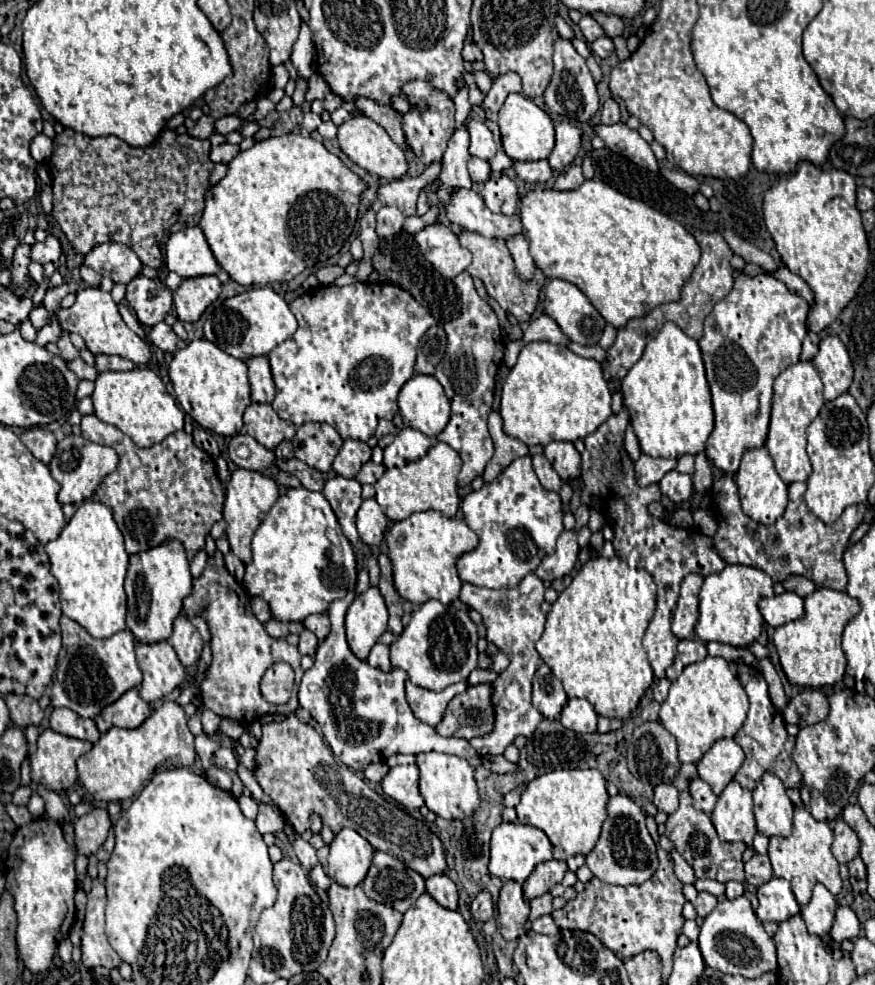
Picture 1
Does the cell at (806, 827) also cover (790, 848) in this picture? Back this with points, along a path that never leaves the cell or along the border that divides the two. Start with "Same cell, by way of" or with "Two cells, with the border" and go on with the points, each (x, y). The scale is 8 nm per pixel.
Same cell, by way of (800, 841)

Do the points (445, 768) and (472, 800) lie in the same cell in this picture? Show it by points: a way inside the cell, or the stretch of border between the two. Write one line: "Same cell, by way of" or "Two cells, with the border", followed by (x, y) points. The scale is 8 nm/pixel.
Same cell, by way of (453, 787)

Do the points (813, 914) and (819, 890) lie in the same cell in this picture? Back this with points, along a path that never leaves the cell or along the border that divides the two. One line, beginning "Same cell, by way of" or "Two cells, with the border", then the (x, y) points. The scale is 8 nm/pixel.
Same cell, by way of (820, 902)

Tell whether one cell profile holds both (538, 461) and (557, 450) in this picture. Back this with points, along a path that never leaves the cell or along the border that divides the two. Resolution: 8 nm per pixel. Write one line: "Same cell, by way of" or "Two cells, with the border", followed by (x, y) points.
Two cells, with the border (543, 454), (545, 455), (545, 458), (548, 459), (548, 461), (552, 464), (552, 467), (556, 470), (556, 473), (563, 479), (563, 482)

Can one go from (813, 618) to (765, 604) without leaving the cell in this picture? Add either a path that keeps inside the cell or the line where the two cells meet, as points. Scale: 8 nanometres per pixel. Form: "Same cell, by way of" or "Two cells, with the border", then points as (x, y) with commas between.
Two cells, with the border (775, 628), (780, 627), (780, 625), (785, 625), (786, 623), (790, 623), (790, 621), (796, 621), (796, 619), (801, 619), (804, 616), (804, 598)

